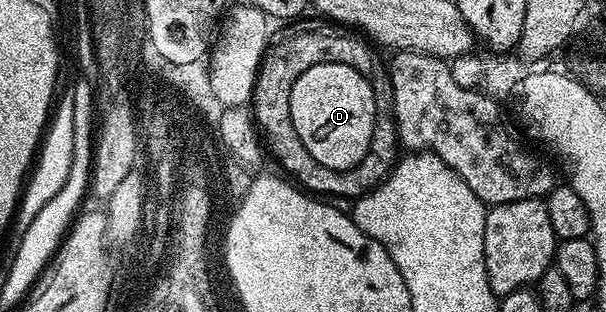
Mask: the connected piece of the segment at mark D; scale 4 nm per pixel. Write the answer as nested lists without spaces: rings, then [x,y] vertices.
[[[320,63],[305,71],[292,89],[291,117],[301,142],[308,149],[316,163],[334,169],[348,169],[356,167],[365,157],[369,144],[372,142],[375,118],[380,110],[374,99],[374,92],[365,73],[358,73],[350,66],[340,63]]]

